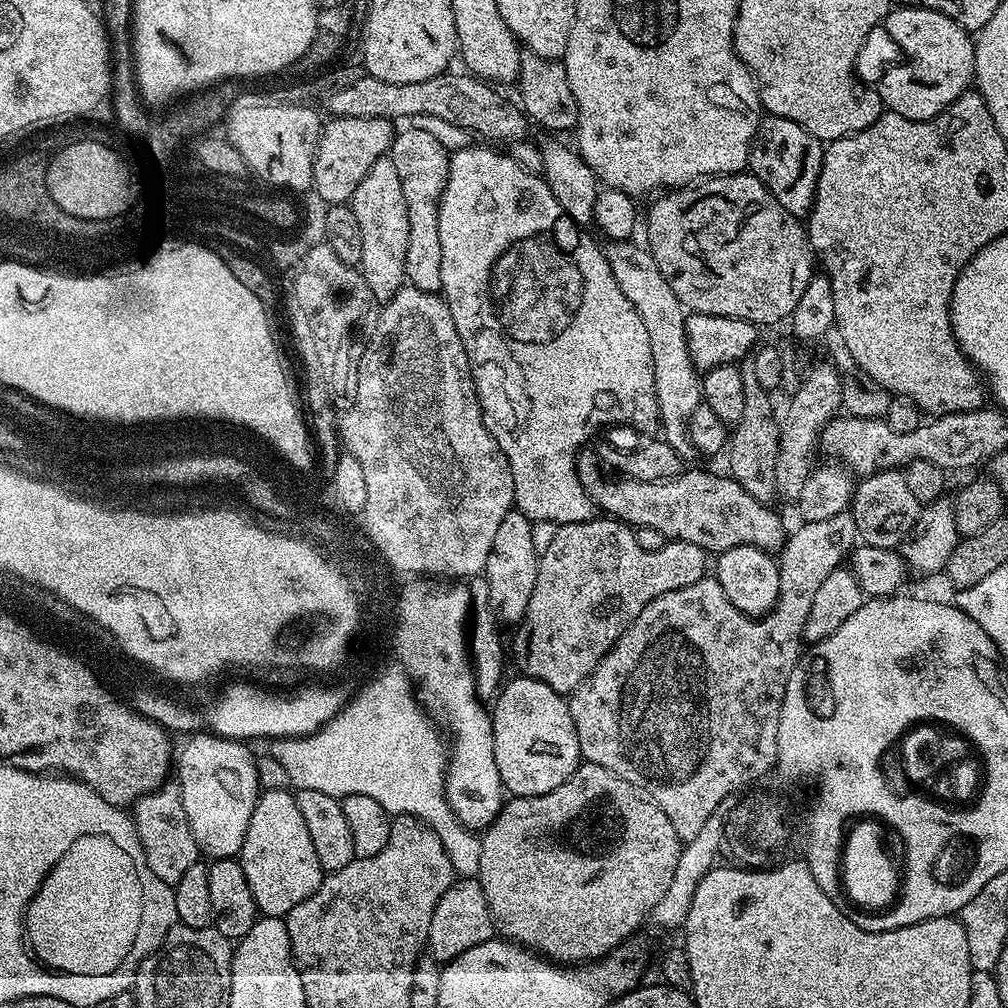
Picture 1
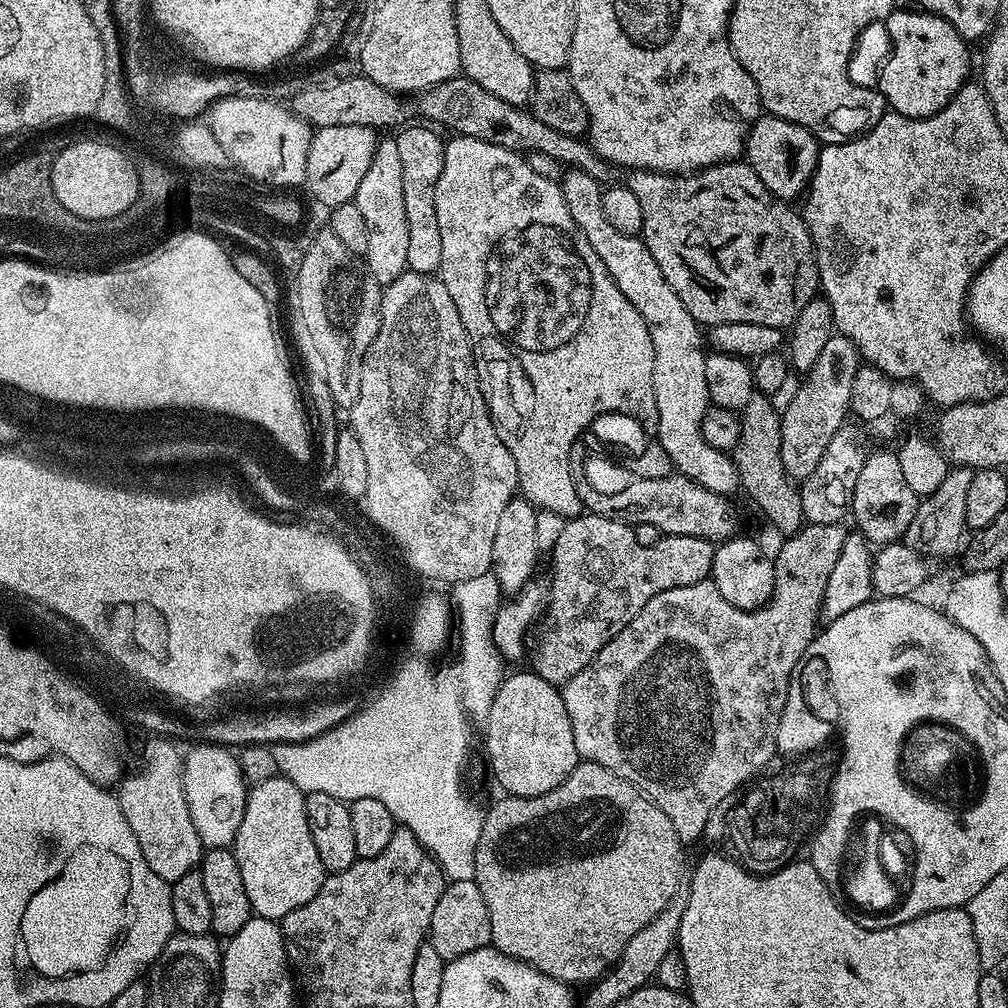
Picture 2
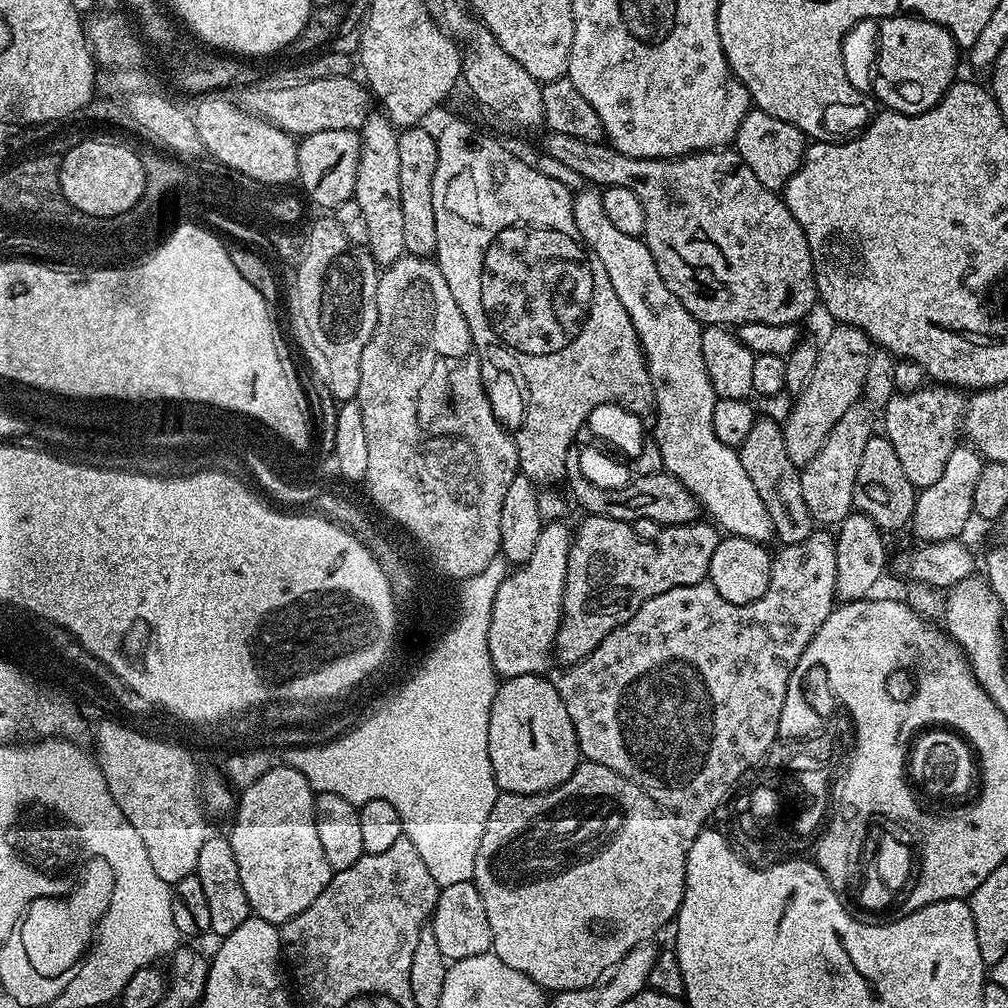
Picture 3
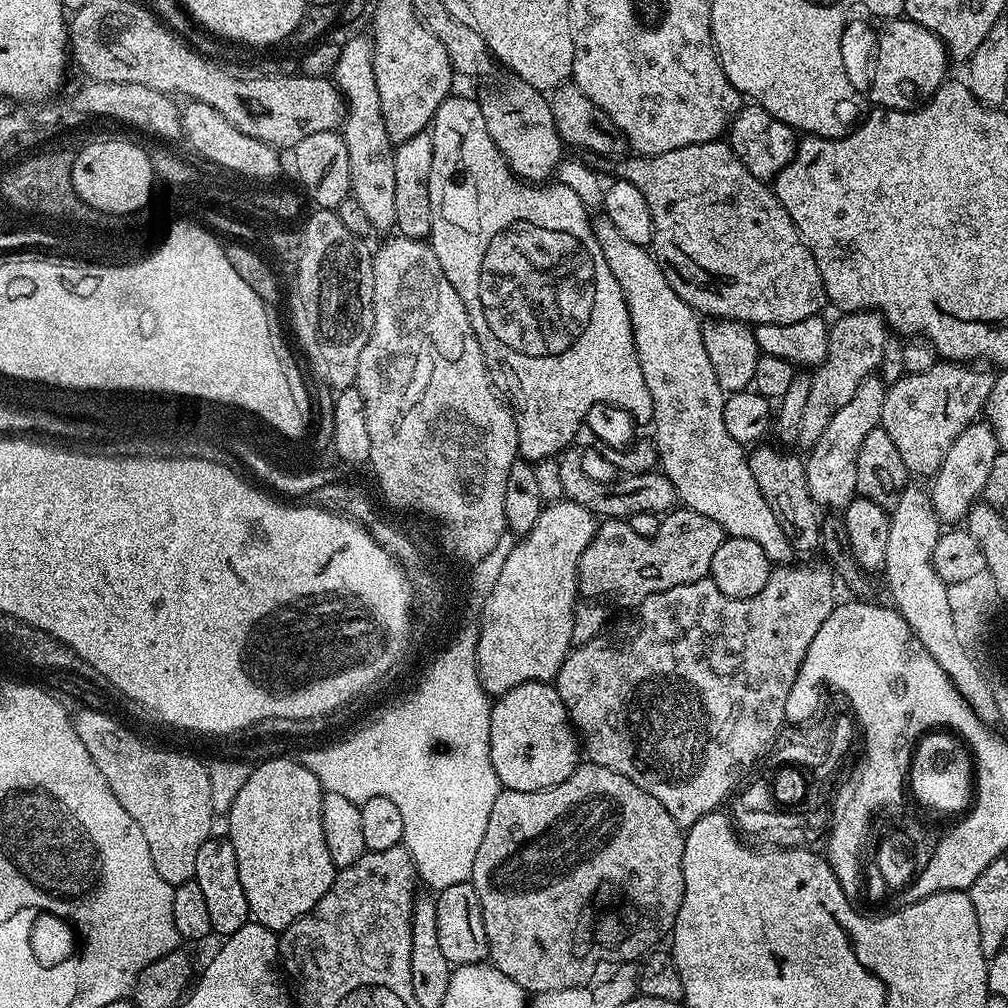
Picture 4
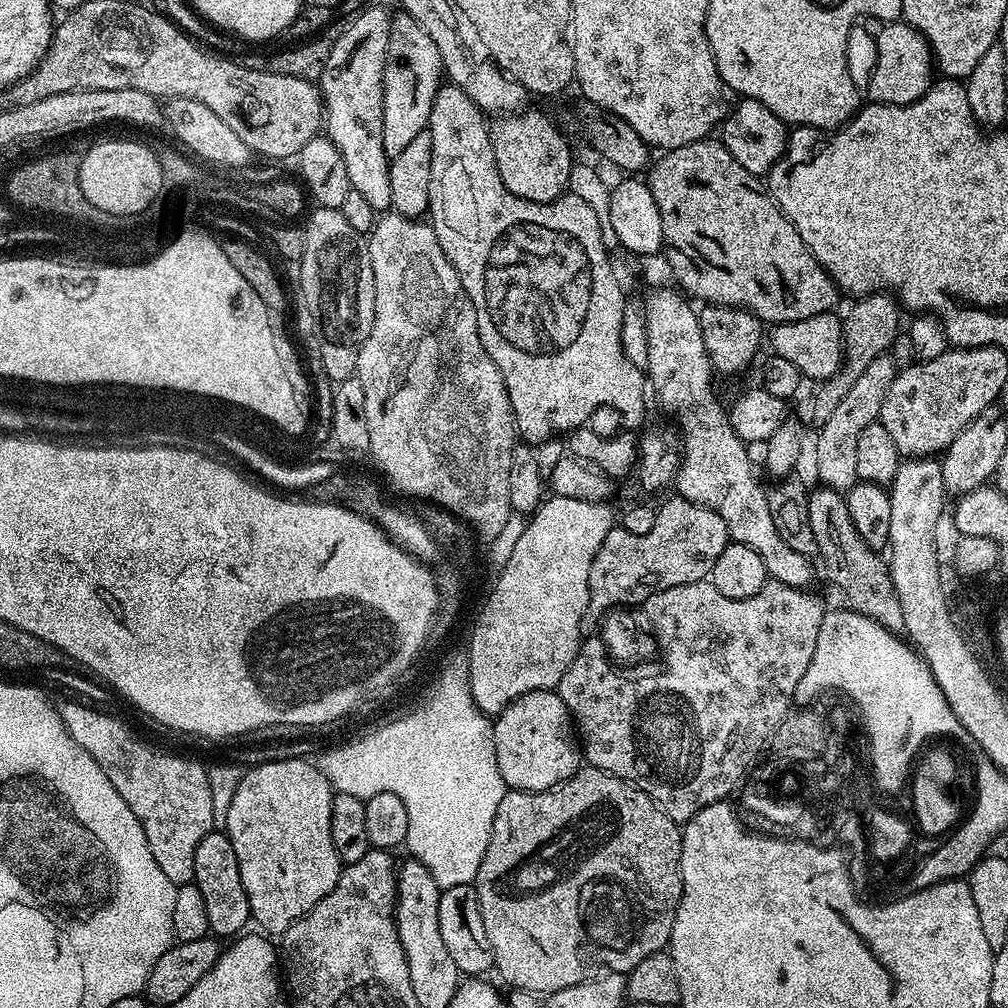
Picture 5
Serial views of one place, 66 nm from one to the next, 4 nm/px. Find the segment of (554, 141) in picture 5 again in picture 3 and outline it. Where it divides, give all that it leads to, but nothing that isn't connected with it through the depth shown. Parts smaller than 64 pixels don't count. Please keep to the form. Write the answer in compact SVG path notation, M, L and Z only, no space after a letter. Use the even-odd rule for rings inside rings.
M480 26L477 29L467 37L468 49L465 47L462 52L463 87L468 87L473 98L482 107L489 108L502 123L524 132L539 129L544 123L541 81L530 78L527 70L522 70L520 63L514 62L514 58L498 46L498 38L494 38L487 28Z

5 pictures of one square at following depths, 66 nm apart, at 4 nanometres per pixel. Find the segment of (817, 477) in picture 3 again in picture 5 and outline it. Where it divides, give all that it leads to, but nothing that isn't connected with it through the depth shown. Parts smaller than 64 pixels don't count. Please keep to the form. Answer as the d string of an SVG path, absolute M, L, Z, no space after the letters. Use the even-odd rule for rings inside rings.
M885 354L874 358L862 374L858 374L858 382L846 390L846 398L834 406L830 415L823 417L820 433L816 436L816 472L820 475L819 483L825 488L835 488L844 494L858 483L858 438L862 438L862 430L866 426L877 423L882 410L882 402L886 398L886 390L890 390L890 382L896 377L898 364Z

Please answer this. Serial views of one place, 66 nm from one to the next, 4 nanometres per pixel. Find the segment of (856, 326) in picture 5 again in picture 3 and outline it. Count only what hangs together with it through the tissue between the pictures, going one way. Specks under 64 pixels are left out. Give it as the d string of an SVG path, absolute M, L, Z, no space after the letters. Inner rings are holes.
M837 323L836 329L828 335L825 340L819 341L820 353L818 354L818 366L814 366L814 375L810 377L810 382L806 390L795 397L796 405L788 412L788 417L783 417L782 427L786 438L786 454L790 454L790 462L798 466L803 466L822 450L822 446L828 441L830 430L861 399L866 382L866 370L870 370L870 358L874 351L872 339L862 330L852 328L848 324Z

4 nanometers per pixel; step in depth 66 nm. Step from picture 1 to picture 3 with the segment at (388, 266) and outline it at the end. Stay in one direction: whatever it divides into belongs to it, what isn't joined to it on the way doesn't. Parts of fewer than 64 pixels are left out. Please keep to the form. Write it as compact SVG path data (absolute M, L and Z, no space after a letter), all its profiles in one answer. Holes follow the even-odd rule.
M372 114L358 131L360 161L354 198L358 206L362 206L362 215L366 217L366 226L370 229L366 251L377 265L387 266L399 256L405 255L402 235L402 189L398 183L398 129L388 121L387 116Z

